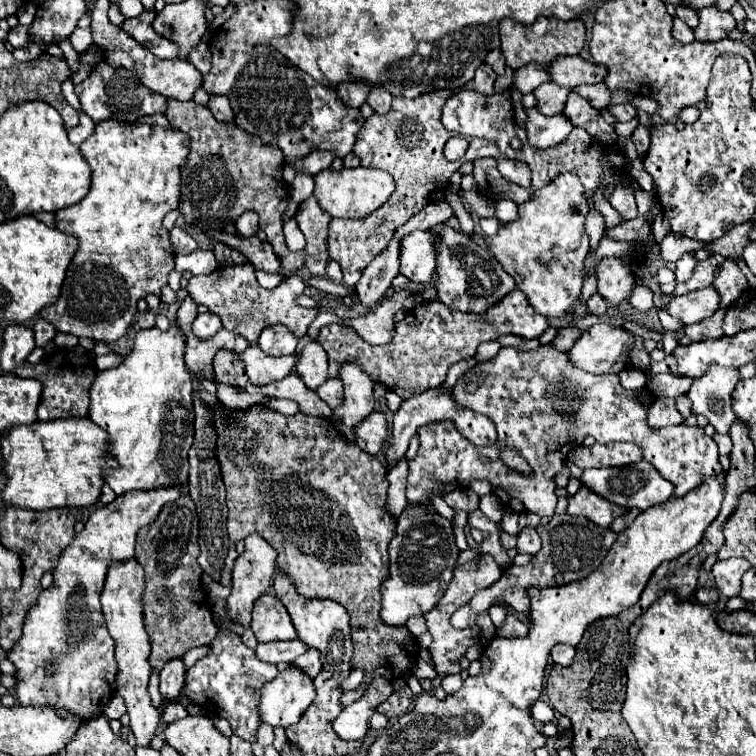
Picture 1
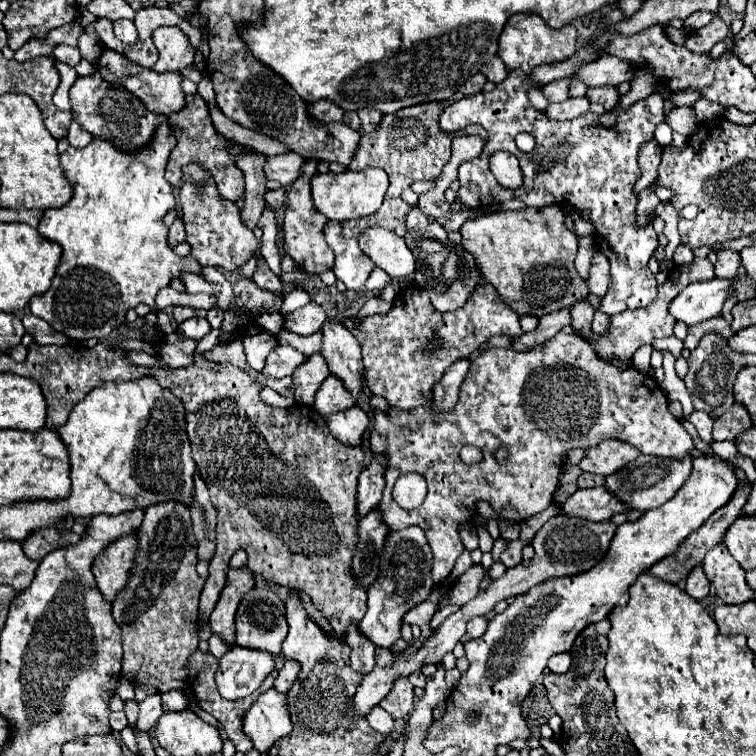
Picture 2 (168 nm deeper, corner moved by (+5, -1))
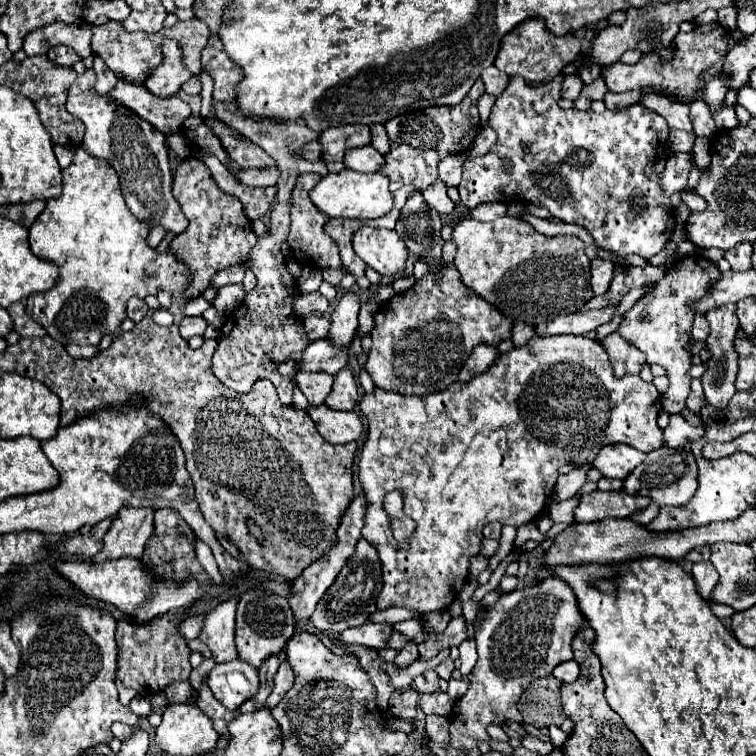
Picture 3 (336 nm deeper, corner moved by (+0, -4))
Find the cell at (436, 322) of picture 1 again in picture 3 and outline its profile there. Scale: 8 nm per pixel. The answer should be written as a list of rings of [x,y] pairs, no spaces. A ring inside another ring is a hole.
[[[445,267],[441,271],[429,271],[409,291],[397,293],[379,309],[379,313],[375,315],[373,347],[369,351],[365,369],[379,389],[397,391],[401,395],[429,395],[443,391],[457,381],[457,371],[463,367],[465,359],[469,359],[469,353],[475,345],[499,345],[509,337],[511,323],[493,305],[469,291],[469,287],[461,283],[455,267]]]

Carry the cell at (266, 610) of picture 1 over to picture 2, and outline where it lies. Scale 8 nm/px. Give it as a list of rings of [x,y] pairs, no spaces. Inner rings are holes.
[[[260,586],[242,598],[240,608],[236,612],[236,644],[238,646],[280,654],[280,644],[286,634],[288,634],[288,624],[284,616],[284,598],[278,592]]]

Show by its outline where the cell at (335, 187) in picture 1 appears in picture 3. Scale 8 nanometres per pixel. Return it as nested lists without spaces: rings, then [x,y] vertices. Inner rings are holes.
[[[343,169],[341,173],[325,175],[311,191],[313,205],[319,207],[329,217],[349,217],[349,219],[377,219],[393,209],[393,195],[389,191],[389,179],[383,173],[355,173]]]

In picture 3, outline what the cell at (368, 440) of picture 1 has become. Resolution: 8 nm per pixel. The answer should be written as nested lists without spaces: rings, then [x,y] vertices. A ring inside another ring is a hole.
[[[319,405],[311,407],[307,413],[313,419],[319,435],[333,445],[357,441],[363,433],[363,423],[355,411],[335,411],[327,405]]]

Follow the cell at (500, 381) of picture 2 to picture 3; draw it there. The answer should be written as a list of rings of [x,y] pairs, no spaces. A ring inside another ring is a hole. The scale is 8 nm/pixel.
[[[557,335],[557,337],[531,337],[527,345],[515,347],[509,353],[499,355],[499,359],[481,375],[475,375],[467,383],[453,383],[453,387],[447,387],[445,391],[439,391],[437,395],[401,395],[401,393],[389,393],[381,391],[379,387],[371,395],[363,395],[359,401],[361,413],[367,419],[367,439],[361,449],[361,459],[359,459],[359,483],[363,489],[363,495],[367,499],[367,511],[365,511],[365,525],[361,529],[361,537],[373,547],[377,547],[379,559],[381,559],[381,571],[383,571],[383,591],[377,597],[377,609],[389,609],[389,607],[405,607],[413,609],[419,615],[431,613],[431,611],[441,611],[447,609],[455,597],[459,595],[461,587],[467,581],[467,569],[469,569],[469,559],[481,551],[481,533],[483,527],[491,522],[508,523],[508,525],[520,526],[533,519],[537,519],[547,501],[551,503],[553,499],[553,487],[557,481],[557,469],[561,465],[575,465],[581,467],[585,463],[591,463],[597,455],[597,451],[605,445],[611,443],[627,443],[643,453],[649,453],[653,449],[659,449],[663,445],[663,431],[657,427],[657,415],[661,411],[661,393],[655,389],[653,383],[641,381],[639,375],[625,375],[623,379],[615,379],[613,367],[609,363],[609,355],[605,347],[585,335]],[[389,491],[401,491],[403,493],[403,509],[405,515],[411,517],[417,527],[415,533],[409,537],[407,543],[397,543],[391,531],[391,523],[387,513],[383,511],[383,497]]]

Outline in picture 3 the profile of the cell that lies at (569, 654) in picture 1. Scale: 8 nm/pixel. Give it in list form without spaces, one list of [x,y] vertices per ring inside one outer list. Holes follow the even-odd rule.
[[[565,661],[553,669],[553,675],[557,679],[561,679],[563,683],[571,683],[579,675],[579,665],[577,665],[577,661]]]

